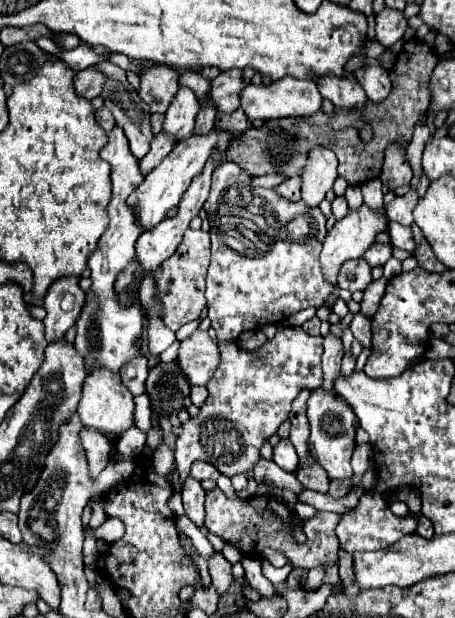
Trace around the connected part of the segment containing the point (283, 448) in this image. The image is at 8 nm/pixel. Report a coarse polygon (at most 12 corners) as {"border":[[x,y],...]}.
{"border":[[289,439],[273,449],[273,461],[285,471],[297,471],[299,457]]}

